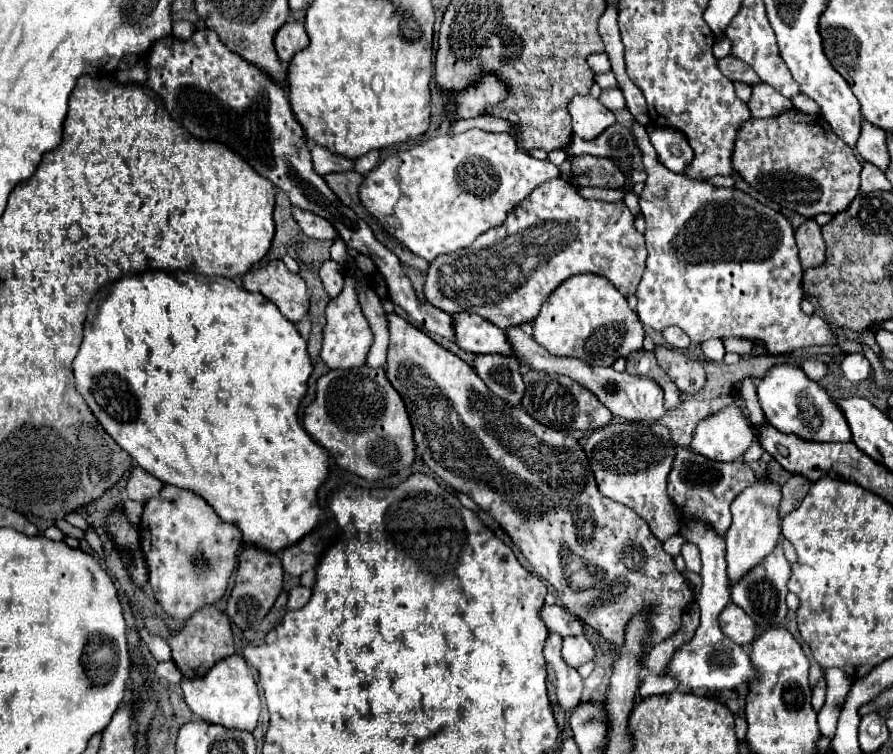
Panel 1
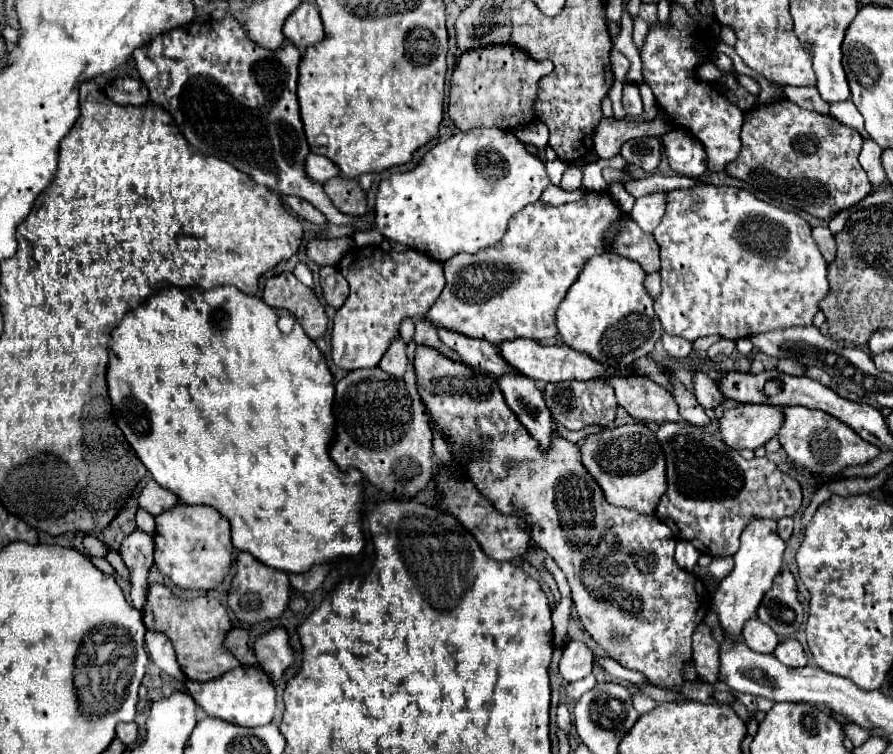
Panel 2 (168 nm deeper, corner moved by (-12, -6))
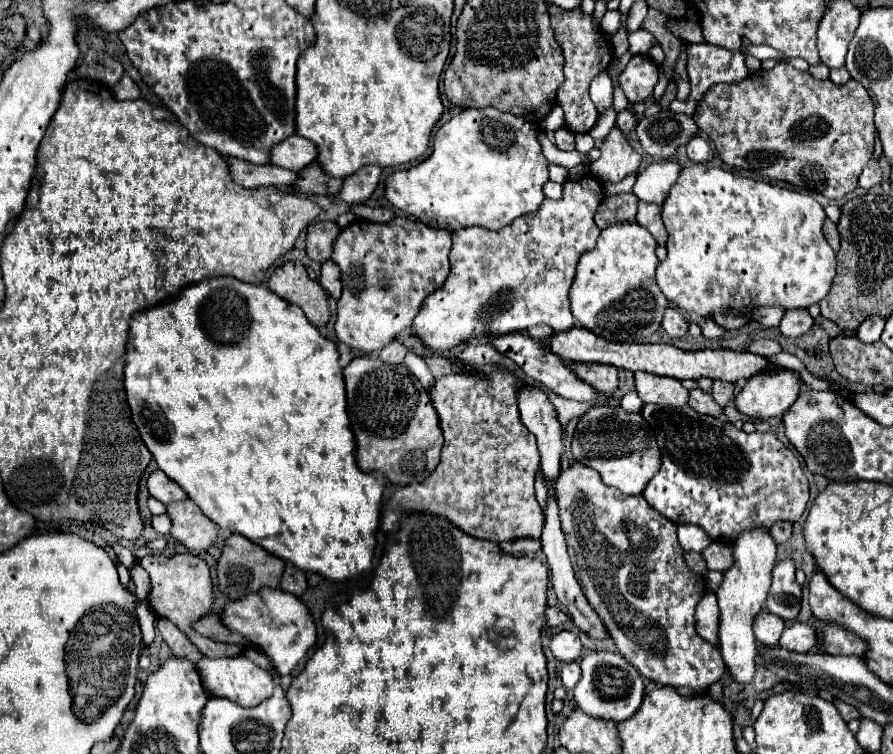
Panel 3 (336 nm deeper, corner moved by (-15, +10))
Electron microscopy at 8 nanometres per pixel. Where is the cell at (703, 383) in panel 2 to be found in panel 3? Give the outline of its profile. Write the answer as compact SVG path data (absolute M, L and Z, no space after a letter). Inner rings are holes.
M715 380L713 388L711 388L711 396L719 406L727 406L733 400L733 392L735 392L735 384L723 382L723 380Z

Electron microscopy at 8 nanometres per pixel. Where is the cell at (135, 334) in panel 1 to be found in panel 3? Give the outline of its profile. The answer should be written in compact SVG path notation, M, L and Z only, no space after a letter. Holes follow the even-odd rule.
M211 278L187 286L179 292L179 296L133 316L127 344L125 392L135 426L139 428L141 438L153 454L157 466L171 480L175 480L187 492L187 496L203 510L203 514L219 528L243 534L261 548L267 548L267 552L271 552L273 556L291 562L299 570L315 572L333 582L343 582L371 570L385 478L379 472L365 474L359 470L355 460L355 436L347 416L345 384L343 370L339 366L337 346L331 340L323 338L319 330L311 326L299 306L287 304L283 298L275 296L263 286L245 284L233 278Z

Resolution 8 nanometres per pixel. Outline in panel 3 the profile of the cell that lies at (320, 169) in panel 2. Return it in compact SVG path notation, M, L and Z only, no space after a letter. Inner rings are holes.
M289 136L283 142L277 142L269 152L269 162L291 172L299 172L315 160L315 146L309 140L299 136Z

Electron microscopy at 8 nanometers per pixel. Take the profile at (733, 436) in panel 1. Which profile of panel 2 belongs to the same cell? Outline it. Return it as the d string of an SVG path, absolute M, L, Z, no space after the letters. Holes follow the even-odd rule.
M738 404L724 410L718 430L720 440L734 450L756 450L778 434L780 410L764 404Z

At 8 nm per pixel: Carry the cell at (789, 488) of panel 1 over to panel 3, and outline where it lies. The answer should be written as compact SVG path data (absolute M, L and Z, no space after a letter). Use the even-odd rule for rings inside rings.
M779 522L779 524L775 524L775 528L771 528L771 538L775 540L775 544L783 544L783 542L787 542L789 540L789 536L791 536L791 522Z

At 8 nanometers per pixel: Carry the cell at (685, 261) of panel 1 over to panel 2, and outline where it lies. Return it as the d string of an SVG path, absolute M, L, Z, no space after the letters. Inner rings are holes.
M706 184L706 186L688 188L688 190L670 190L666 194L666 212L662 216L660 226L654 230L654 238L656 238L656 242L660 246L660 258L662 258L662 268L660 268L662 294L654 302L656 316L660 318L662 328L664 328L666 334L684 336L690 342L694 342L698 338L704 338L704 336L720 336L720 338L728 338L728 340L738 340L738 338L750 338L750 336L770 332L770 330L778 330L778 328L810 326L814 314L818 312L818 300L822 300L826 296L826 292L828 292L826 260L820 256L820 250L816 248L816 242L810 236L808 222L802 220L794 212L786 212L786 210L782 210L778 206L772 206L772 204L766 204L766 202L758 200L756 196L752 196L748 190L742 190L742 188Z

